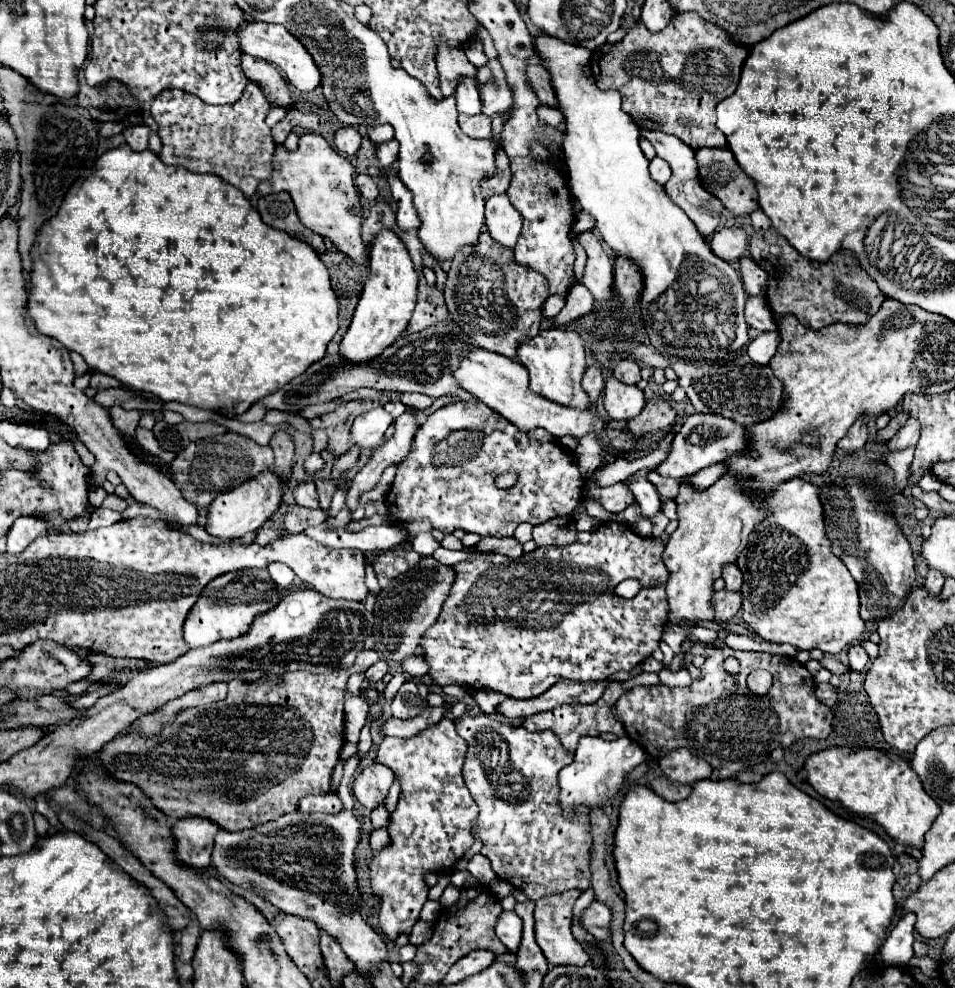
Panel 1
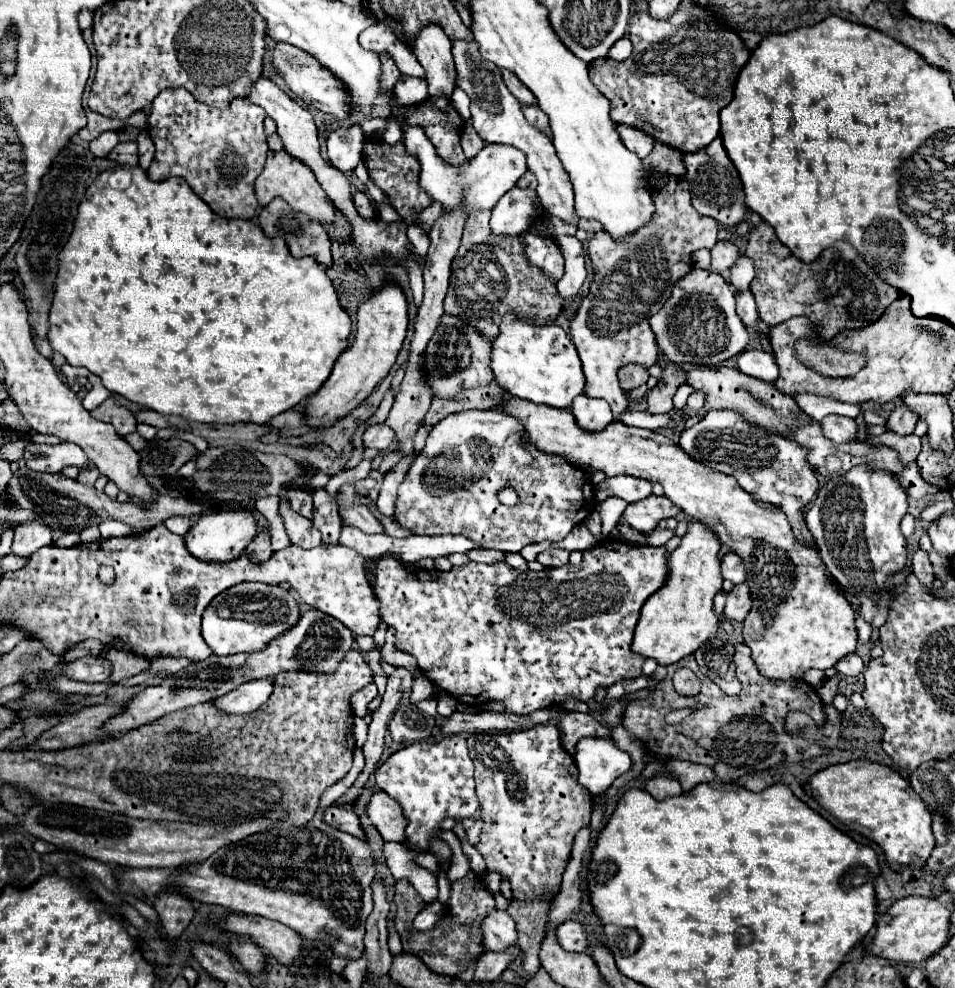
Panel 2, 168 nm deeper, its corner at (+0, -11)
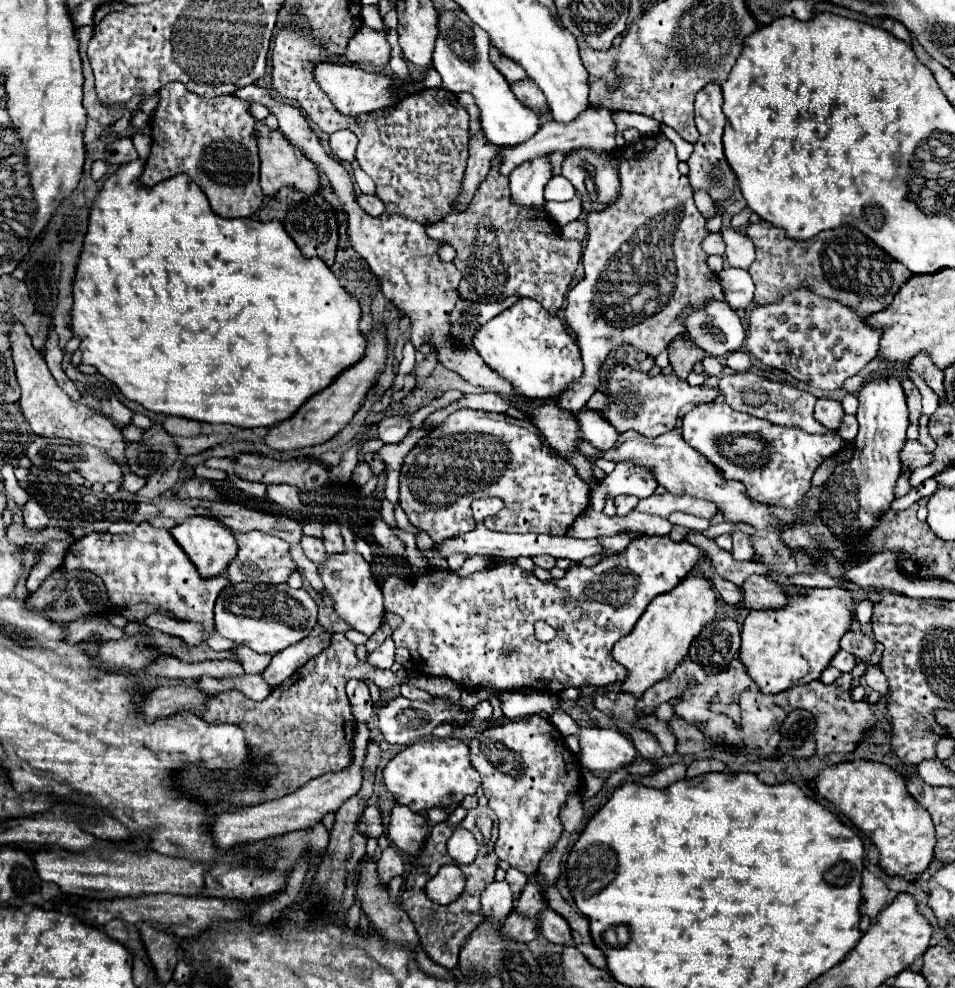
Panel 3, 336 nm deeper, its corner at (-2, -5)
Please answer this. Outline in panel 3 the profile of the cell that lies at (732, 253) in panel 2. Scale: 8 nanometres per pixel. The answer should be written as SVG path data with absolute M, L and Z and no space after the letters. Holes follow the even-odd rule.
M710 233L710 235L706 237L706 241L702 243L702 249L704 249L708 255L720 255L720 257L724 257L726 245L724 245L724 241L722 241L722 235L720 235L720 233Z

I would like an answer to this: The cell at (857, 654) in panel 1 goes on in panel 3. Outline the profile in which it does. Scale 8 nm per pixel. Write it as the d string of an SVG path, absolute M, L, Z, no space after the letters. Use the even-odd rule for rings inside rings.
M838 651L830 665L832 665L832 667L836 667L838 671L852 671L852 669L854 669L854 665L856 665L856 657L854 657L852 653Z

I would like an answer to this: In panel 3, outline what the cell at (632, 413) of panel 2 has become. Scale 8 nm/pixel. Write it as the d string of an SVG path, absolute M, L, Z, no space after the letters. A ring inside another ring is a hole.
M598 390L588 400L585 407L588 409L600 410L607 404L608 404L608 397L602 391Z

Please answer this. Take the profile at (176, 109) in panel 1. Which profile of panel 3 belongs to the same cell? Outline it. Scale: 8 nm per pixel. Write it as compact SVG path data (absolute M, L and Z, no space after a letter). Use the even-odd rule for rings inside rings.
M168 83L158 91L158 105L150 117L152 151L140 181L148 187L186 173L208 197L210 207L220 217L250 217L262 205L258 185L258 137L254 127L258 119L250 113L250 103L234 97L200 97L182 83Z

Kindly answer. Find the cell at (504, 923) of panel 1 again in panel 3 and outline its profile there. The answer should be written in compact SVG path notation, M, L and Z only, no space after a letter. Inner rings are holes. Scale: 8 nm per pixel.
M494 881L482 893L482 915L484 921L504 921L514 909L514 895L506 881Z

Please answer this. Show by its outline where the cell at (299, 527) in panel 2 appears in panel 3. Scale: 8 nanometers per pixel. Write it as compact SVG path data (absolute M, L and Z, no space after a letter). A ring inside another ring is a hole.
M302 535L300 539L300 547L304 549L304 555L314 561L316 565L320 565L320 561L324 561L324 545L322 545L322 539L318 537L310 537L310 535Z

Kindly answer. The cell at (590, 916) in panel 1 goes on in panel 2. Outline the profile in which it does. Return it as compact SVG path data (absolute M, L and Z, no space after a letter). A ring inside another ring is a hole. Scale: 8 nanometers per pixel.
M566 921L556 929L558 943L566 951L588 951L588 939L586 931L578 921Z

